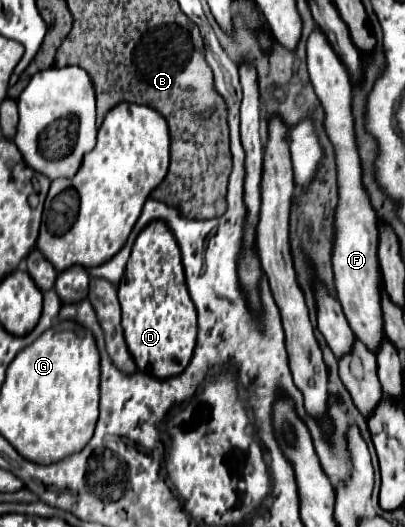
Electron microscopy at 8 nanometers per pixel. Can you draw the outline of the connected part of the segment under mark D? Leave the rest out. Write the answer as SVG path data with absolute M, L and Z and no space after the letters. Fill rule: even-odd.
M151 221L139 233L117 289L123 309L125 341L137 363L137 369L159 379L179 375L193 355L197 309L187 293L177 239L163 221Z

